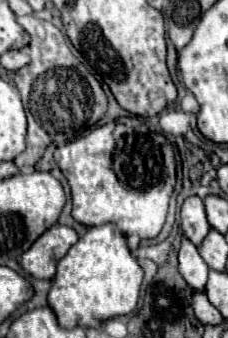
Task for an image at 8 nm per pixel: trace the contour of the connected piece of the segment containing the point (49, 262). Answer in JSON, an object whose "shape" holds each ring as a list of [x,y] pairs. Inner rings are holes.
{"shape":[[[55,225],[47,229],[33,245],[27,249],[19,263],[25,273],[37,277],[37,279],[53,279],[57,273],[59,259],[65,257],[65,253],[77,243],[77,233],[71,227]]]}

